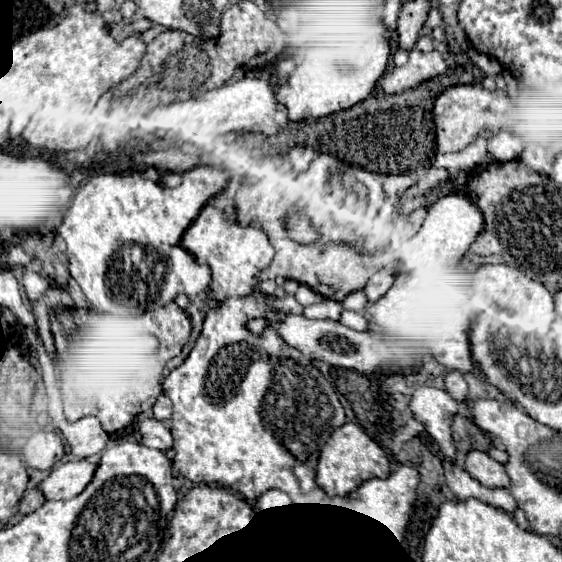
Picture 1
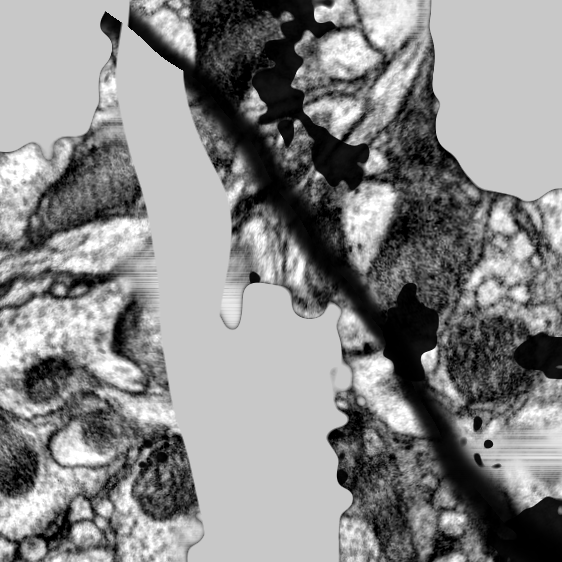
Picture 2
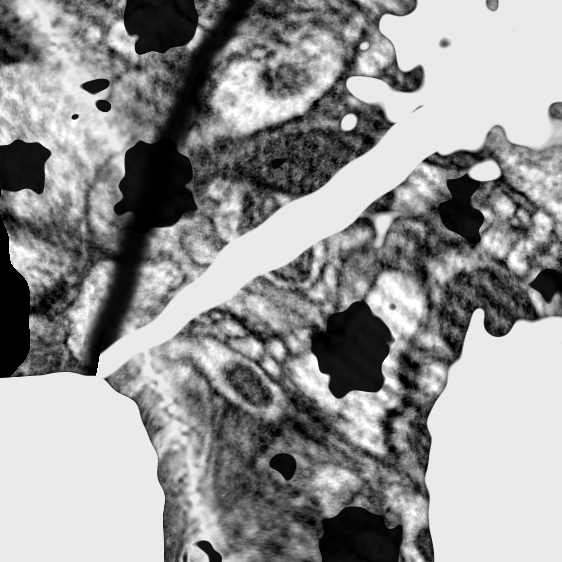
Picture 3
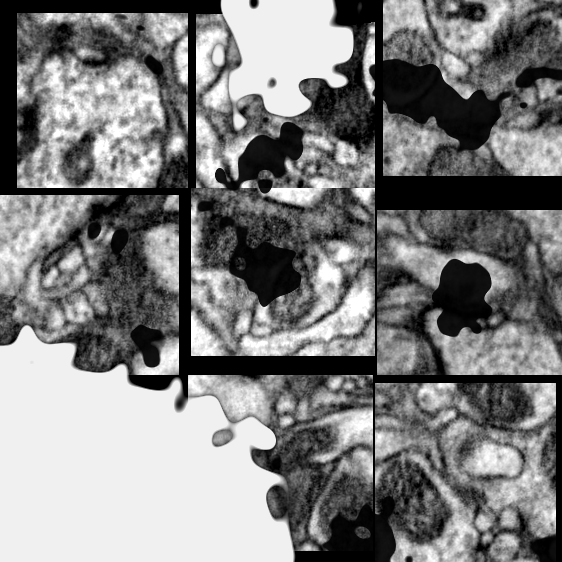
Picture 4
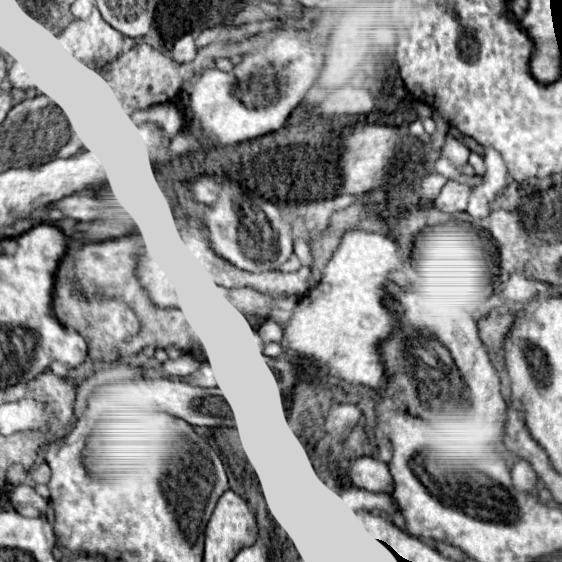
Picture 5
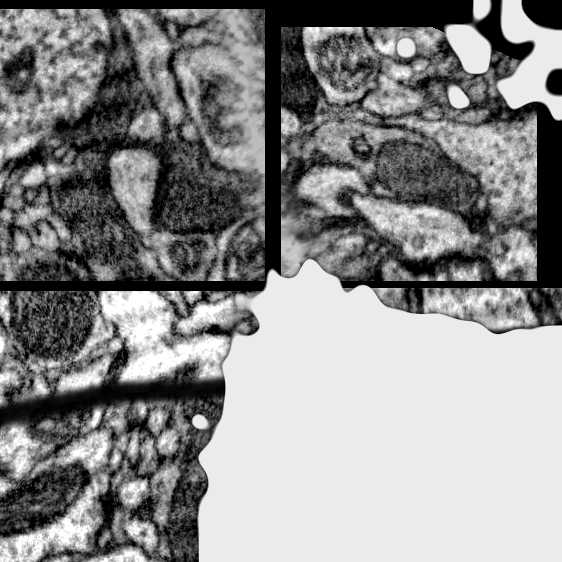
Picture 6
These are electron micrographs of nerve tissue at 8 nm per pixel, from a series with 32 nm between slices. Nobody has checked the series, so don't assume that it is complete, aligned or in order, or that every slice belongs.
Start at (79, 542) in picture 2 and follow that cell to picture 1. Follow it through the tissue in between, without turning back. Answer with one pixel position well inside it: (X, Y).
(155, 435)

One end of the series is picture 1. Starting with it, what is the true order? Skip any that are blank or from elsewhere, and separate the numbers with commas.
1, 3, 5, 4, 6, 2

